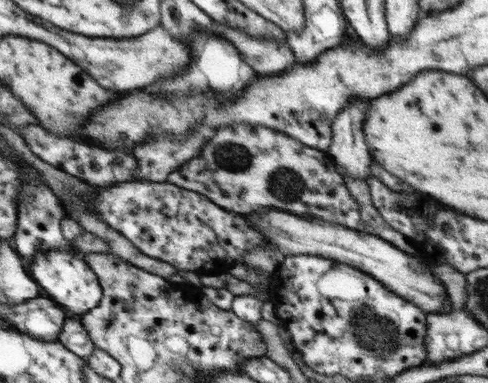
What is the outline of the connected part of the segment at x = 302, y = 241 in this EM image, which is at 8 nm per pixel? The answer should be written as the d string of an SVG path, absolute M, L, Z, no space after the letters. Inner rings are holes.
M273 209L265 215L251 213L245 217L247 219L253 217L253 223L273 241L273 245L283 255L301 253L301 255L319 255L325 259L331 257L331 260L335 260L339 264L347 264L373 276L373 279L384 284L389 291L415 304L426 314L431 312L434 314L443 313L441 310L443 310L443 302L446 300L443 287L427 267L421 267L423 261L398 250L378 236L327 223L321 219L287 215L287 213L281 213L279 209L277 211ZM265 219L267 219L267 223L265 223Z

